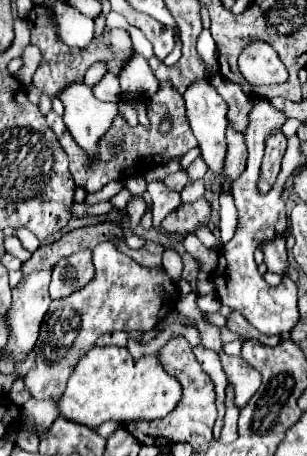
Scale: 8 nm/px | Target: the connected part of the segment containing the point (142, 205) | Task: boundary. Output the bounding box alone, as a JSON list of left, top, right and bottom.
[126,195,146,227]

